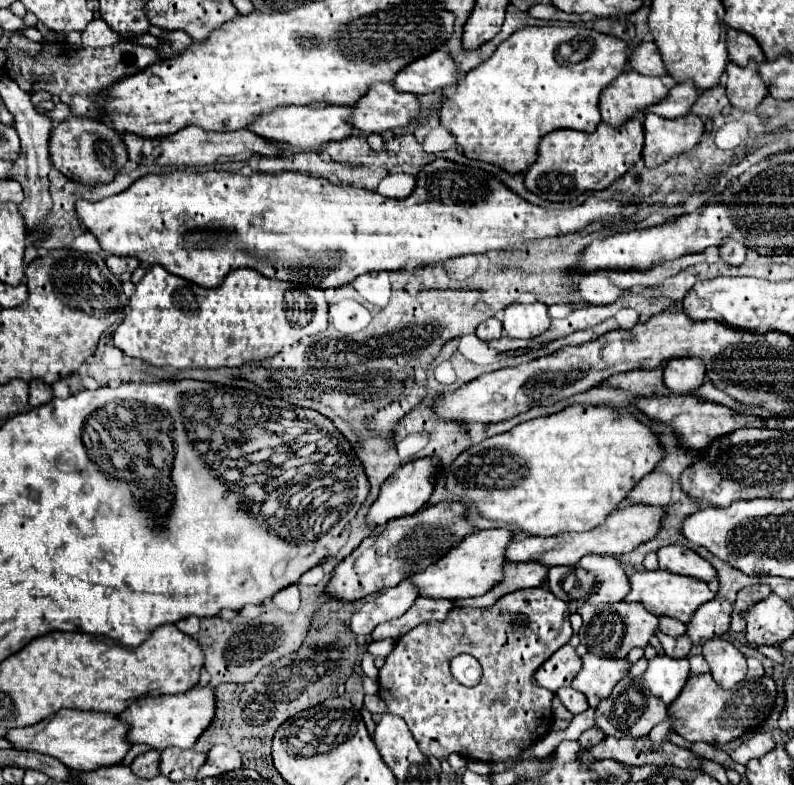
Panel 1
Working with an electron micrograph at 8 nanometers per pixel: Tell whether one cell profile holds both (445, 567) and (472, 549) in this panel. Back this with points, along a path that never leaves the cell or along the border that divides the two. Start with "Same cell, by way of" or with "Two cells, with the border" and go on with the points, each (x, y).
Same cell, by way of (465, 562)

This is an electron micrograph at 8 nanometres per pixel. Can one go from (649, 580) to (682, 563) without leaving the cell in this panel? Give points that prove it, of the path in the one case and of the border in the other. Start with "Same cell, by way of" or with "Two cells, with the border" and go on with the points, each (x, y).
Two cells, with the border (659, 569), (669, 571), (672, 574), (692, 577), (711, 586)

